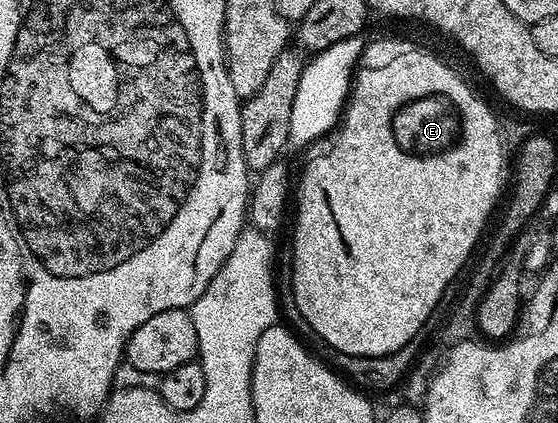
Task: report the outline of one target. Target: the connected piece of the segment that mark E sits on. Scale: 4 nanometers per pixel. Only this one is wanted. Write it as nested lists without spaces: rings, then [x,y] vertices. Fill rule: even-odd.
[[[366,43],[364,52],[361,55],[360,63],[356,66],[356,75],[352,77],[352,85],[348,92],[347,103],[343,109],[343,115],[339,120],[339,127],[336,129],[337,137],[333,140],[333,145],[326,150],[322,156],[317,156],[301,172],[301,185],[295,188],[295,208],[297,204],[297,225],[293,228],[293,304],[297,307],[299,315],[305,319],[305,324],[322,340],[325,344],[333,347],[334,353],[342,352],[348,356],[386,356],[403,346],[407,342],[419,336],[420,328],[433,316],[433,311],[437,308],[437,303],[445,296],[445,291],[449,288],[449,283],[461,272],[461,267],[469,260],[469,255],[473,252],[473,247],[477,244],[477,239],[481,236],[481,231],[485,228],[485,219],[489,216],[489,211],[497,204],[497,199],[501,196],[501,187],[506,187],[507,172],[505,176],[505,151],[506,145],[503,143],[503,128],[497,125],[497,120],[493,117],[493,112],[473,93],[473,88],[456,72],[453,68],[448,68],[441,60],[433,60],[429,52],[409,52],[405,44],[373,44]]]

